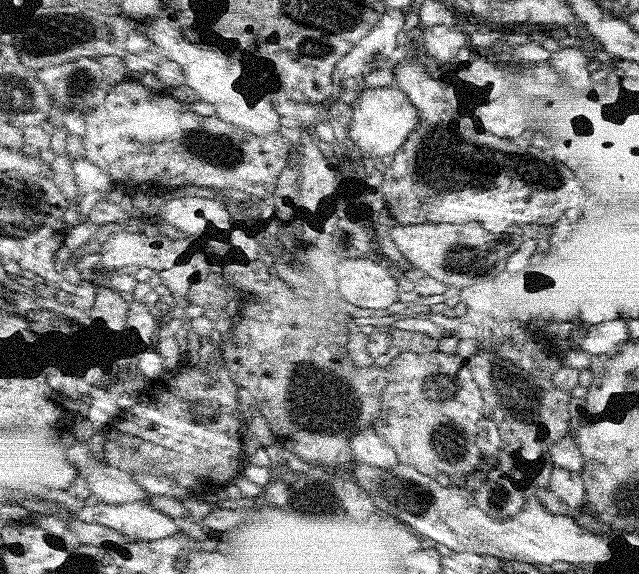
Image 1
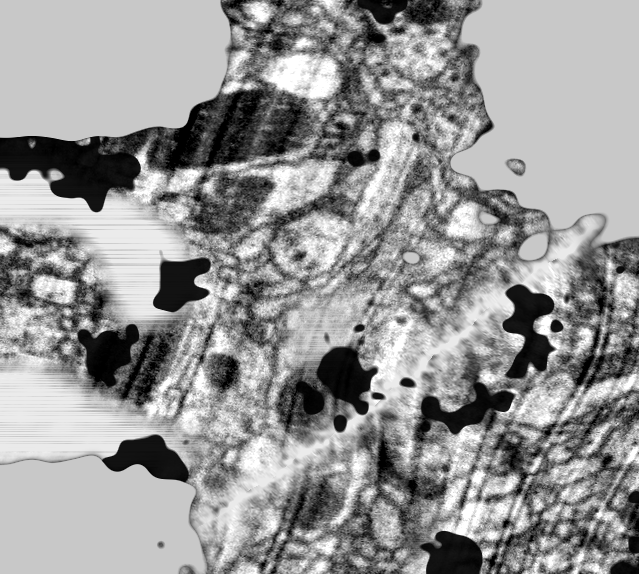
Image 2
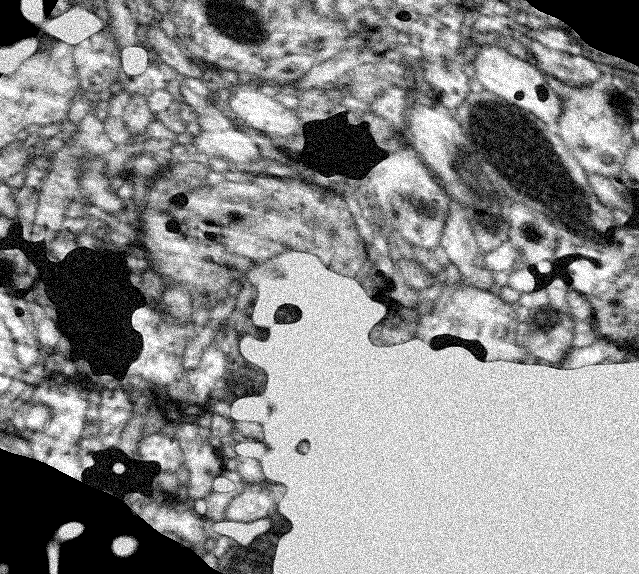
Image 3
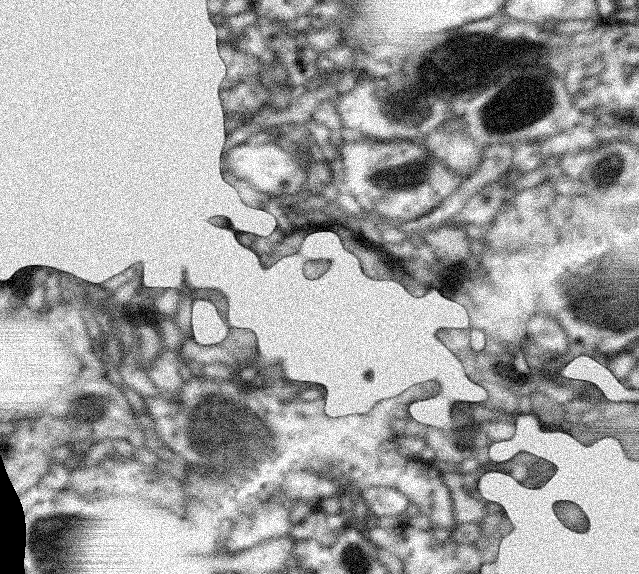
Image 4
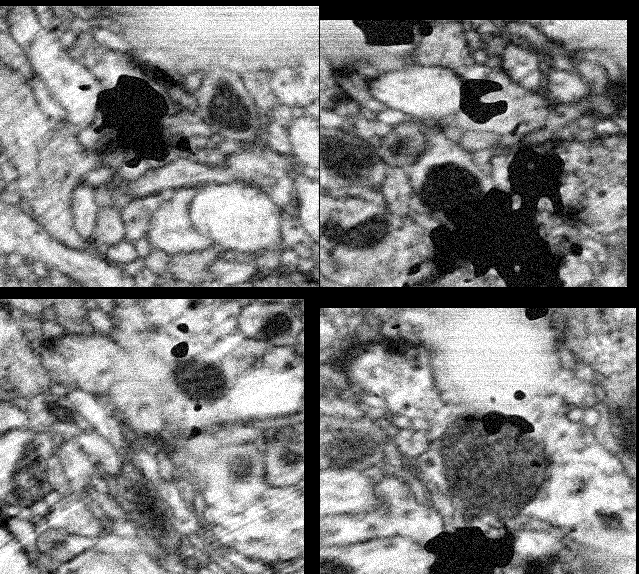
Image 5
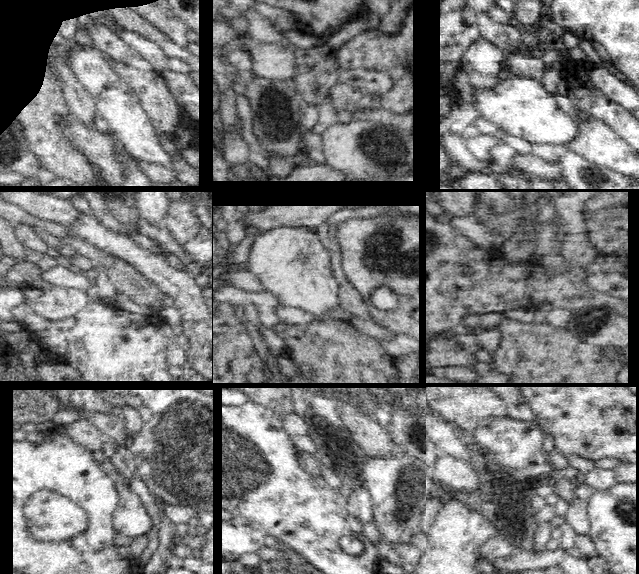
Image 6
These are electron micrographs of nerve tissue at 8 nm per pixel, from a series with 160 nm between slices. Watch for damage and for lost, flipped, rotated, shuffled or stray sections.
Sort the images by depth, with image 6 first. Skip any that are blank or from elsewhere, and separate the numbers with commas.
6, 5, 4, 3, 2, 1

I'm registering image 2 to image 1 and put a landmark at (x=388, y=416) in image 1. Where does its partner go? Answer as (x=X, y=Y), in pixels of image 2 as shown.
(x=265, y=405)

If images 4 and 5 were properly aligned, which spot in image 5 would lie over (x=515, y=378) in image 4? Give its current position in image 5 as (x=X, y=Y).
(x=91, y=438)

